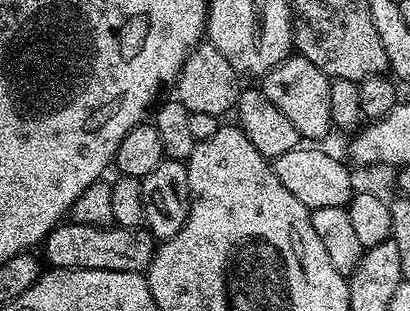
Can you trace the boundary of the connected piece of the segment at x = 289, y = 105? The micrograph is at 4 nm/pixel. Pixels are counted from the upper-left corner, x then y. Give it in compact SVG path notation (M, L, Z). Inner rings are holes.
M292 55L286 61L269 70L262 78L261 91L267 97L293 127L297 127L300 138L309 140L311 143L319 143L327 132L332 132L331 112L329 111L329 99L331 98L332 78L321 72L309 59L298 55Z

